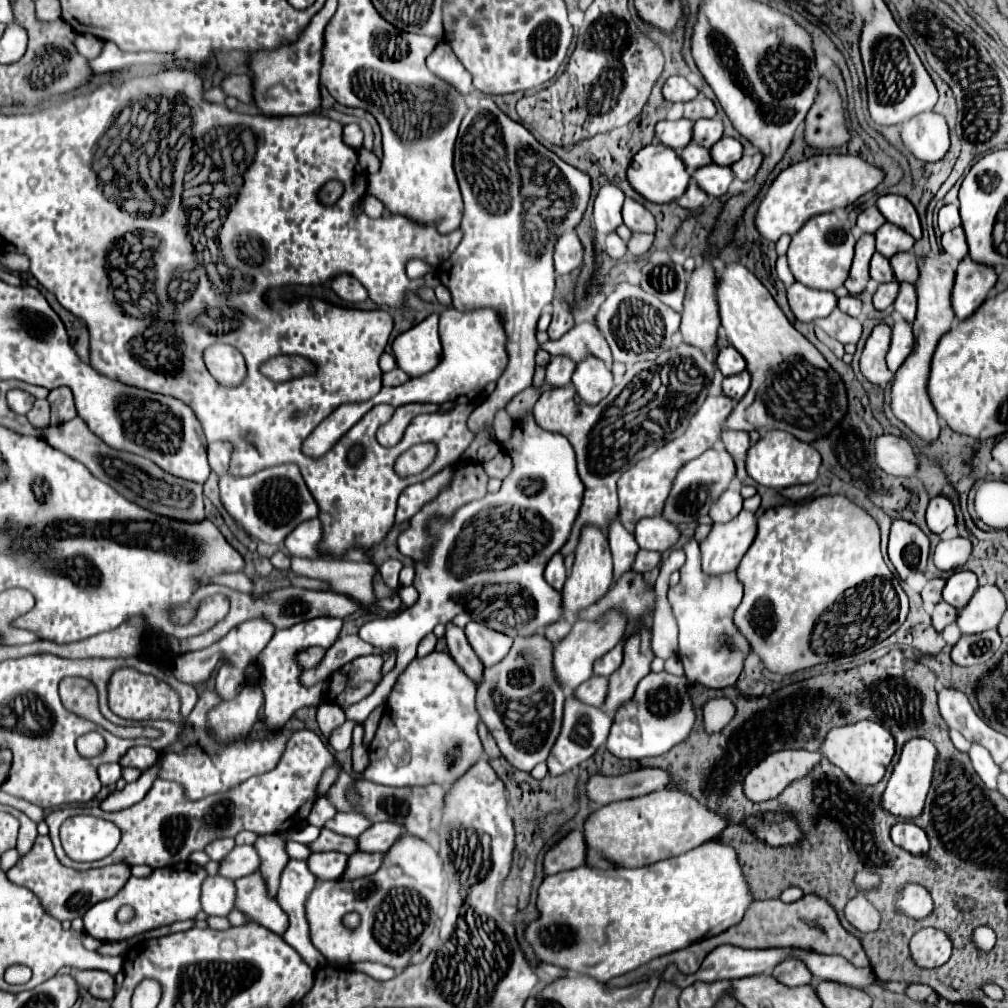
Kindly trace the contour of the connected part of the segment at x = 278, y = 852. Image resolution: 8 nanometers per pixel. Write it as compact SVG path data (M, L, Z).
M261 835L255 841L255 851L259 853L261 865L259 865L259 873L261 877L265 877L267 881L267 893L277 895L277 887L279 887L279 875L283 871L283 867L287 865L289 857L285 853L285 841L277 835Z

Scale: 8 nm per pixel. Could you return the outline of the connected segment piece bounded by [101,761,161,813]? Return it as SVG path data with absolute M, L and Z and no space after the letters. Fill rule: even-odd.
M157 761L151 769L143 771L143 775L141 775L135 783L127 783L125 789L111 793L111 795L101 803L101 809L113 813L113 811L121 811L121 809L127 809L127 807L139 803L139 801L145 797L145 793L151 789L153 781L155 781L157 775L159 775L157 765L161 765L161 761Z

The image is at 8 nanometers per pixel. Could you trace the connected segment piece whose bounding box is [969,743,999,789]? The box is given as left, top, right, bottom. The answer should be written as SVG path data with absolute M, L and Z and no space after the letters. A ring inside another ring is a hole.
M977 743L971 745L969 749L969 757L971 757L971 763L977 771L977 775L983 779L983 783L989 787L989 789L997 789L997 775L999 775L999 767L993 763L989 751Z

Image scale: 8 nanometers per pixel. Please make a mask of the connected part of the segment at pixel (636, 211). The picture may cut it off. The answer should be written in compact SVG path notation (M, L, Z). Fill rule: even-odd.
M625 199L623 205L623 223L633 231L633 233L655 233L655 217L637 201Z

